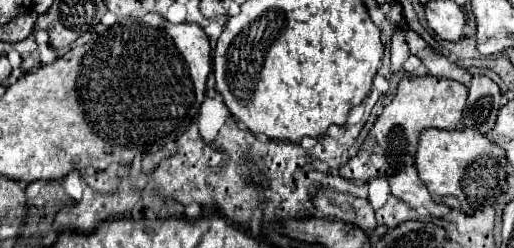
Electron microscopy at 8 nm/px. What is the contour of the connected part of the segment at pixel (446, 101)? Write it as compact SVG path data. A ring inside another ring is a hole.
M433 75L403 79L397 87L397 95L385 107L381 117L375 121L373 129L369 131L367 139L363 141L361 149L355 157L347 161L341 169L345 179L353 181L371 181L371 179L389 179L403 167L415 165L415 153L419 147L419 135L425 129L457 129L461 121L461 113L467 101L465 85L453 79L437 79Z

